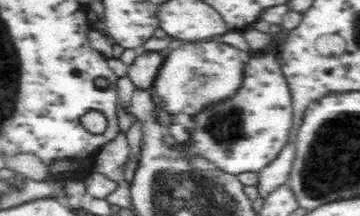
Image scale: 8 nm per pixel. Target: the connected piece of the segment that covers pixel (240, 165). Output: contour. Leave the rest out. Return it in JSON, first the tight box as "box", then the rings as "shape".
{"box":[177,53,294,175],"shape":[[[258,53],[252,55],[246,63],[244,79],[231,97],[212,102],[200,109],[198,113],[190,114],[194,127],[186,129],[187,139],[177,145],[186,163],[208,163],[230,175],[242,173],[262,173],[273,161],[288,148],[291,133],[294,129],[294,101],[285,73],[282,71],[280,59],[274,53]]]}

